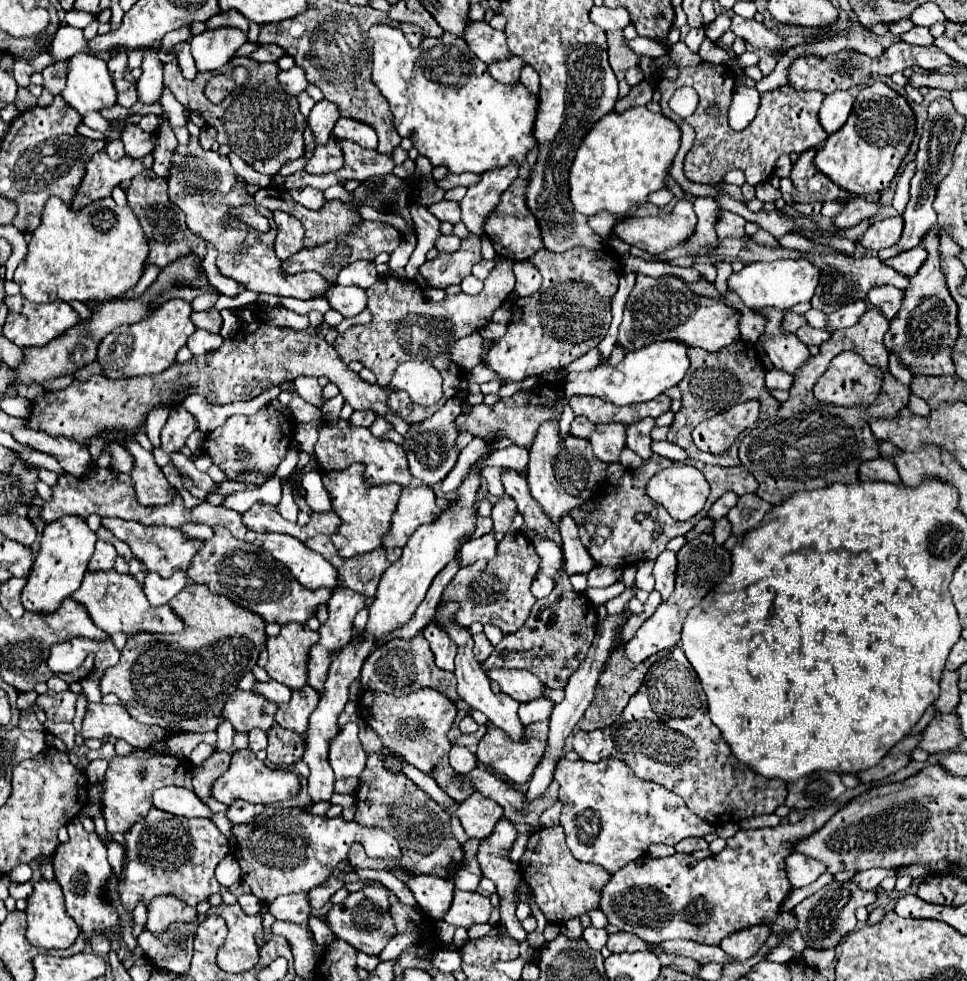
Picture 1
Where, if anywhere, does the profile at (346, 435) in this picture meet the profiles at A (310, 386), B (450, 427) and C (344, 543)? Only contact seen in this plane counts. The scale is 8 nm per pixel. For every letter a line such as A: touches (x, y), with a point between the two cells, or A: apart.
A: apart
B: touches (407, 461)
C: touches (363, 475)

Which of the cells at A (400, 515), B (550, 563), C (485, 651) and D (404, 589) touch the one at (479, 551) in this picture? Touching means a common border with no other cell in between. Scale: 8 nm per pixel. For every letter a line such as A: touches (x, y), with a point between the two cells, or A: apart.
A: apart
B: apart
C: apart
D: touches (460, 548)

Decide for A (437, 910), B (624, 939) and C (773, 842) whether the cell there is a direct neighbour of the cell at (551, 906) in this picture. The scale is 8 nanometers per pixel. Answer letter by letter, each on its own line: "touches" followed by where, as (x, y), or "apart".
A: apart
B: apart
C: touches (601, 889)

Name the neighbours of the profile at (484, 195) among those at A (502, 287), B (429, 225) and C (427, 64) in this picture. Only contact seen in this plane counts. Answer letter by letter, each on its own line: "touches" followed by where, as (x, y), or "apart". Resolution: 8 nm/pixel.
A: apart
B: apart
C: touches (499, 168)

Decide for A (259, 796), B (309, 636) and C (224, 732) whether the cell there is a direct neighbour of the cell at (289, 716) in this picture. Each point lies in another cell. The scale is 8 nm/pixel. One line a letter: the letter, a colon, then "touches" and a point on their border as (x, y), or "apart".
A: apart
B: touches (299, 688)
C: apart

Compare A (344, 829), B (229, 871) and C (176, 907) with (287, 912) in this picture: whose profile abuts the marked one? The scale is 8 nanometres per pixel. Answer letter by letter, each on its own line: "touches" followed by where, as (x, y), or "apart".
A: touches (286, 894)
B: apart
C: apart

